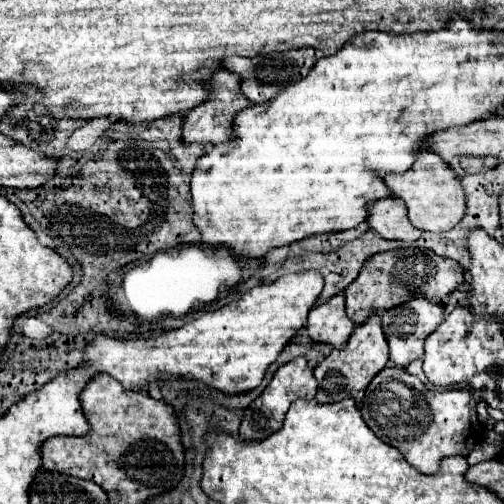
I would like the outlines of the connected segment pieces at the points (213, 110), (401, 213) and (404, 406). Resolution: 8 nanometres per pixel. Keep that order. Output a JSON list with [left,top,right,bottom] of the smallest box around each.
[[183,70,251,144],[367,198,421,240],[363,368,483,474]]

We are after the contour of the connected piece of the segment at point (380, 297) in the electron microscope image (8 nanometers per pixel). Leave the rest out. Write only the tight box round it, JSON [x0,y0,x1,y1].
[343,252,465,326]

